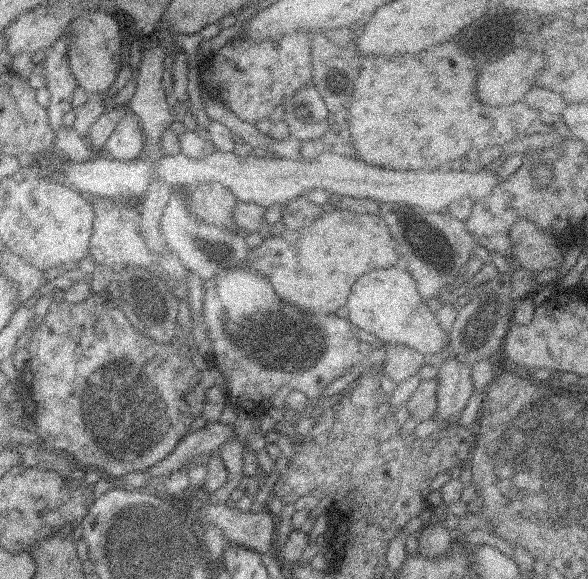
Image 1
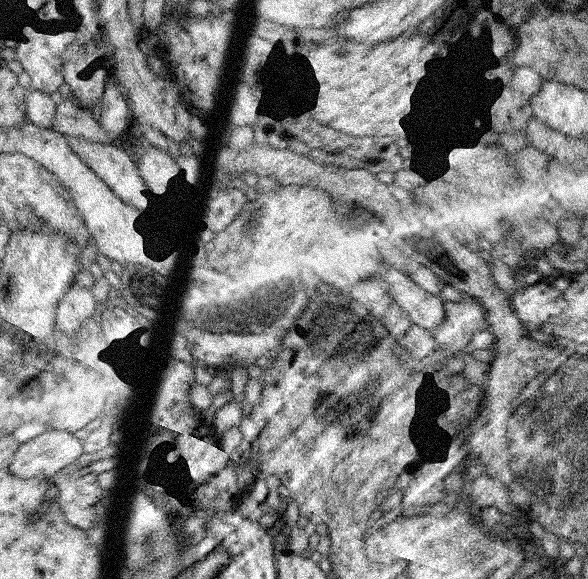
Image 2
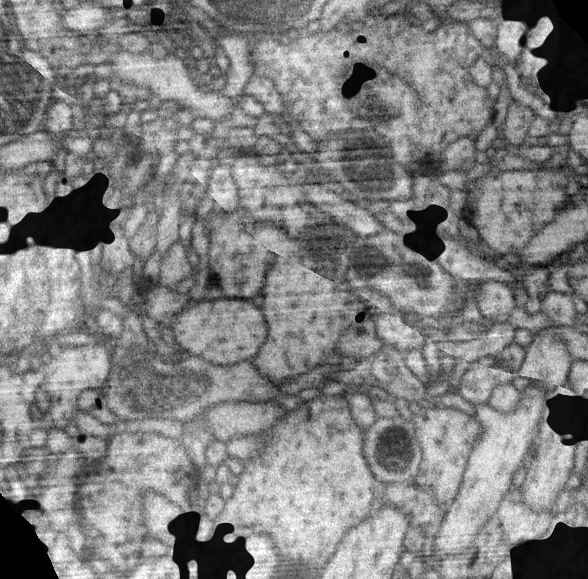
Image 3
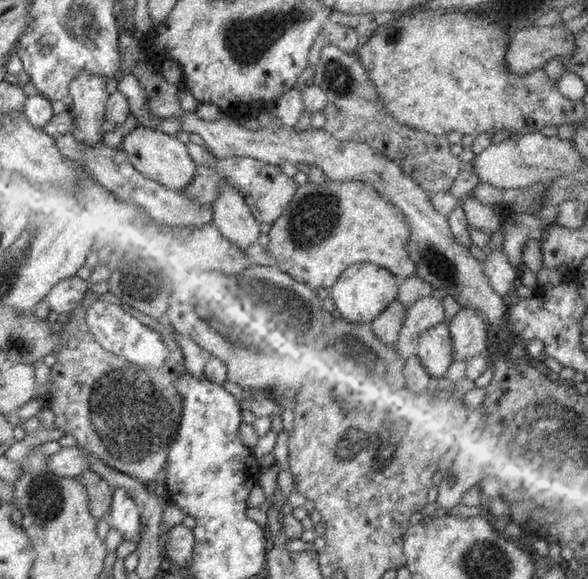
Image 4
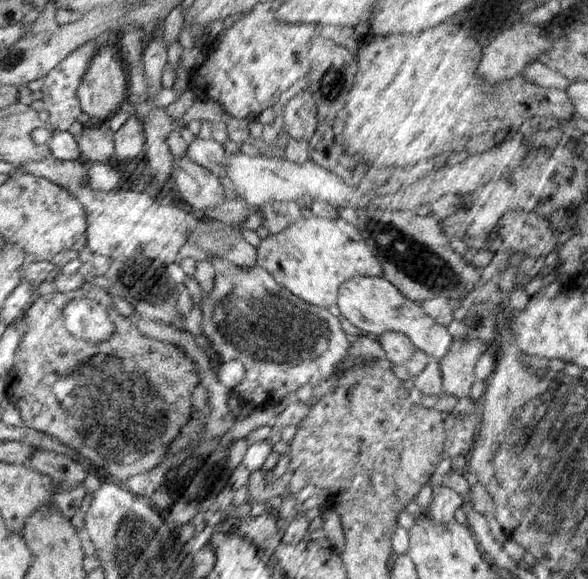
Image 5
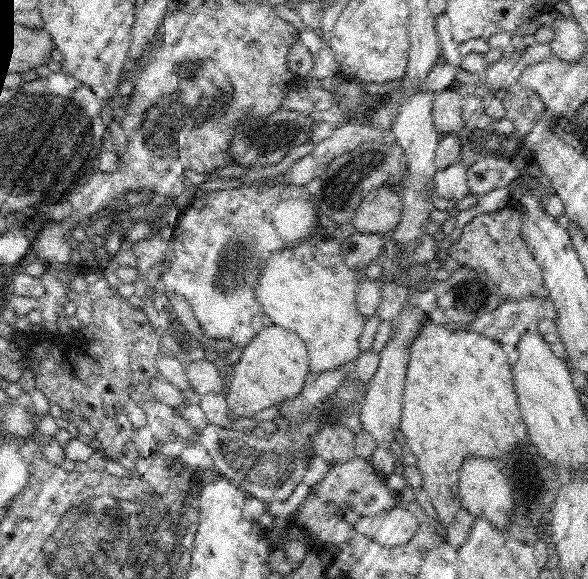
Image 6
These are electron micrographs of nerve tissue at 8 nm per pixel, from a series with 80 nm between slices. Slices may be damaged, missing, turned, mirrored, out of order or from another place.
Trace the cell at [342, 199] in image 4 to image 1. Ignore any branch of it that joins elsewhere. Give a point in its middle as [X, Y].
[314, 267]

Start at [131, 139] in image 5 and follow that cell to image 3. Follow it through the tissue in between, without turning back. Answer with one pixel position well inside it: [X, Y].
[496, 301]

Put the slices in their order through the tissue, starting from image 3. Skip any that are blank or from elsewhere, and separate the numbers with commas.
3, 6, 1, 5, 2, 4

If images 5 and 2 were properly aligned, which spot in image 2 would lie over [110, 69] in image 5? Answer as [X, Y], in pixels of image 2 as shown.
[92, 36]

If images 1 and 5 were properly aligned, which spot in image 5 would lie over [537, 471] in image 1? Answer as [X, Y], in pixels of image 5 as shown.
[535, 476]

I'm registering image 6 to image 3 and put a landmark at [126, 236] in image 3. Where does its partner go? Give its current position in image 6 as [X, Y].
[136, 419]

